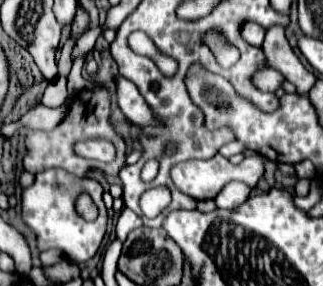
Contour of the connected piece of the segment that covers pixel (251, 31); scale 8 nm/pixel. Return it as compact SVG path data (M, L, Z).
M245 22L241 28L241 36L245 36L245 40L249 40L255 46L261 46L263 38L265 38L265 28L253 22Z

